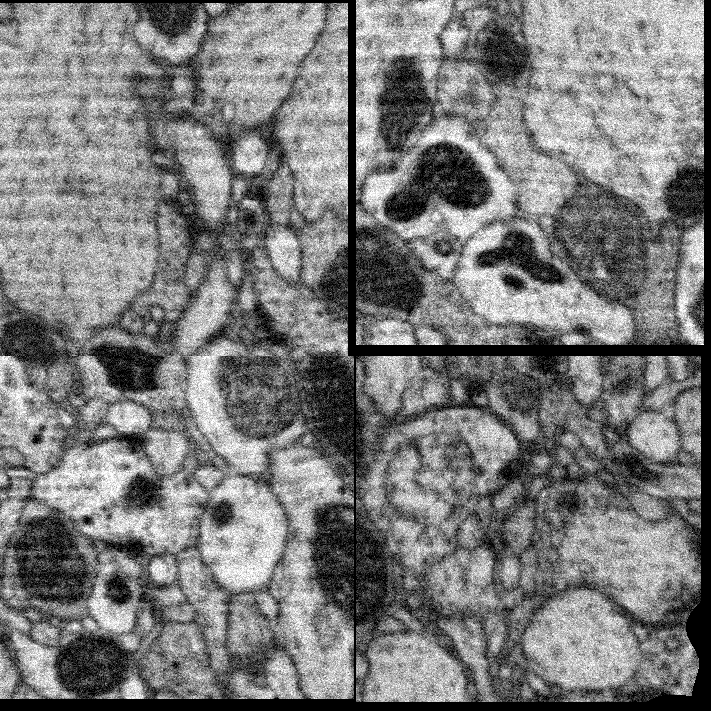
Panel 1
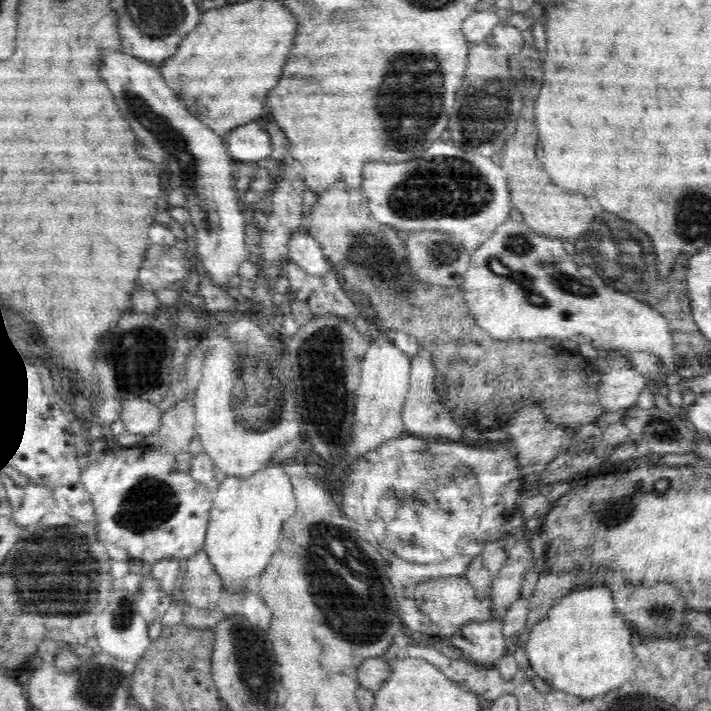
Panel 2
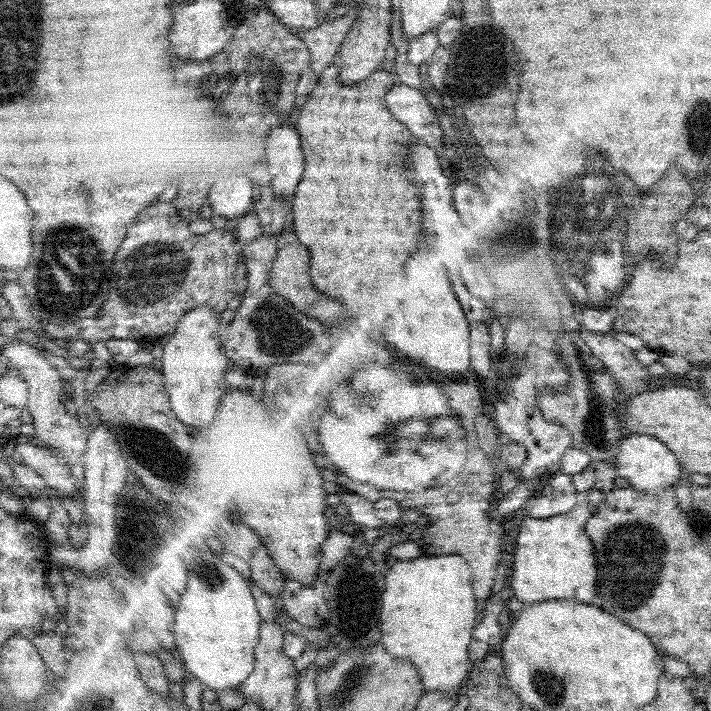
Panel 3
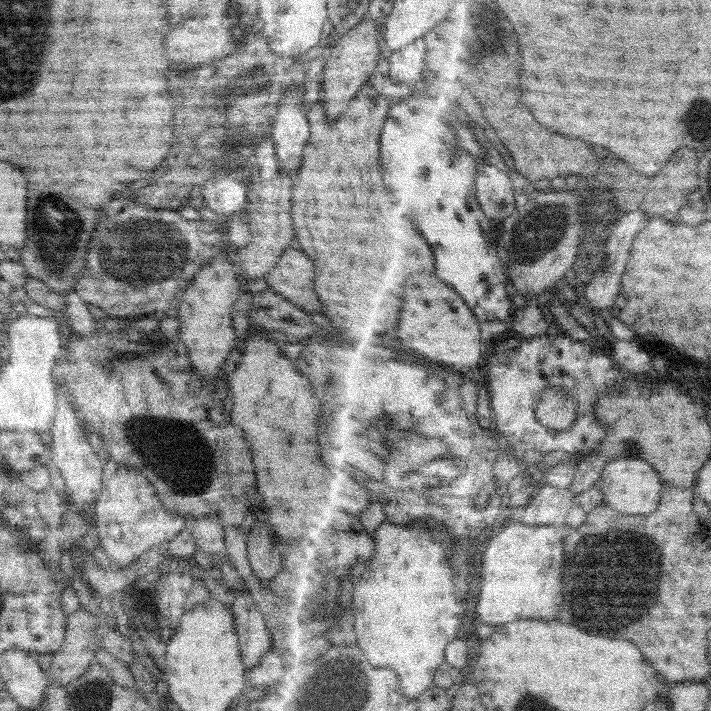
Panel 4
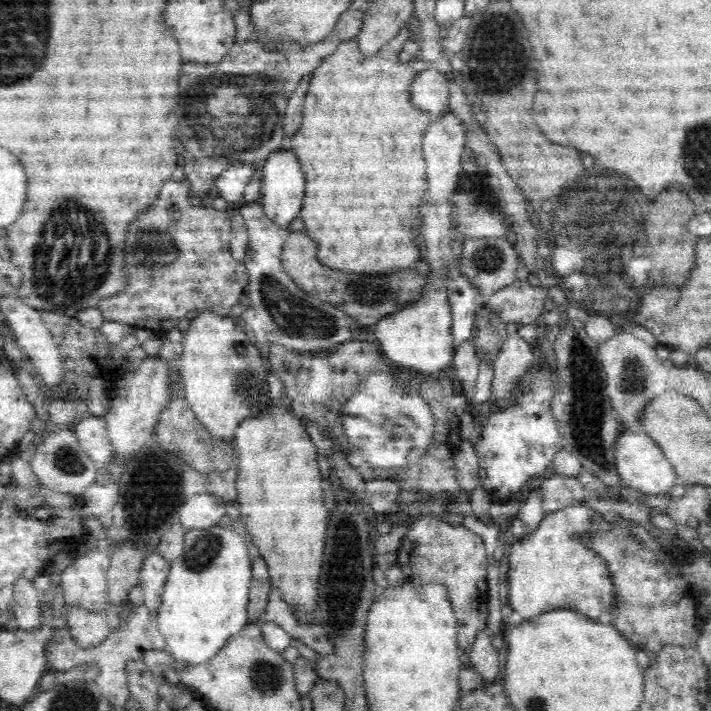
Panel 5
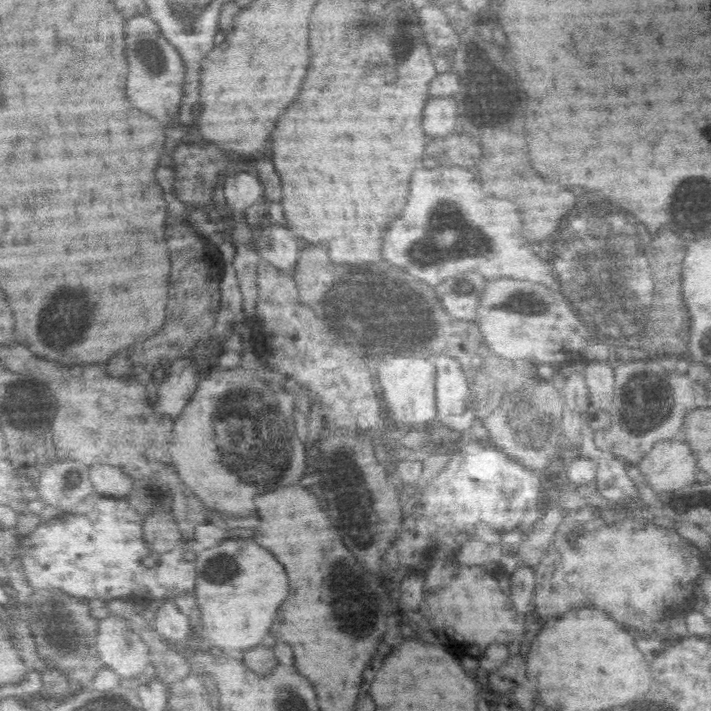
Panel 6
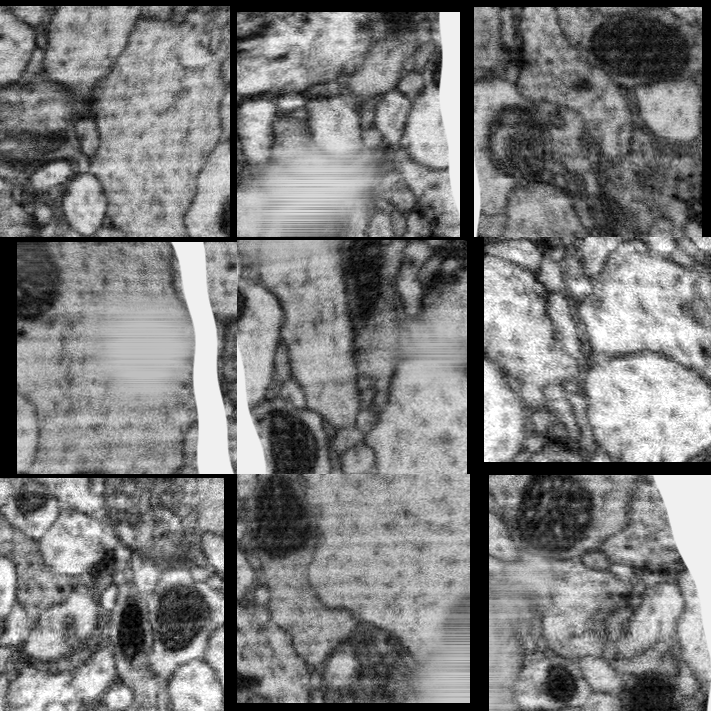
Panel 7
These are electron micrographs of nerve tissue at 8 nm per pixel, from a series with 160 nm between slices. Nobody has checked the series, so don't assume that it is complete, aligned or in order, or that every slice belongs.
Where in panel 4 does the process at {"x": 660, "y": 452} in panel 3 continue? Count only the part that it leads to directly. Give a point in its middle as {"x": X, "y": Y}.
{"x": 631, "y": 484}

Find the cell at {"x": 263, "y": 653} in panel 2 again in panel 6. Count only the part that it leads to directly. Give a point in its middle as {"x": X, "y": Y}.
{"x": 261, "y": 660}

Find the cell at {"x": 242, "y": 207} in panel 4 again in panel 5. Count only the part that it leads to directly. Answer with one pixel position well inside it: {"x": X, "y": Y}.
{"x": 231, "y": 184}

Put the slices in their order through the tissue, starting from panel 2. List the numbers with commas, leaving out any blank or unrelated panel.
2, 1, 6, 7, 5, 3, 4

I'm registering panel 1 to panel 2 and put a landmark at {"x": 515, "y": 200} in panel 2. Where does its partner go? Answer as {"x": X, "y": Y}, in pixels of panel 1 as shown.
{"x": 499, "y": 185}

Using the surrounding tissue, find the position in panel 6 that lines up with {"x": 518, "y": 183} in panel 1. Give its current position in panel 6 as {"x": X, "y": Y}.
{"x": 520, "y": 221}

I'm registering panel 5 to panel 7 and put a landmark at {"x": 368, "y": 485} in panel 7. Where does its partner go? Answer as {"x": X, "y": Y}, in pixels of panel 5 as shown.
{"x": 591, "y": 26}

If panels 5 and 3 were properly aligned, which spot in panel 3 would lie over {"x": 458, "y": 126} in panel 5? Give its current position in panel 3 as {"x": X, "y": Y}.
{"x": 442, "y": 135}

